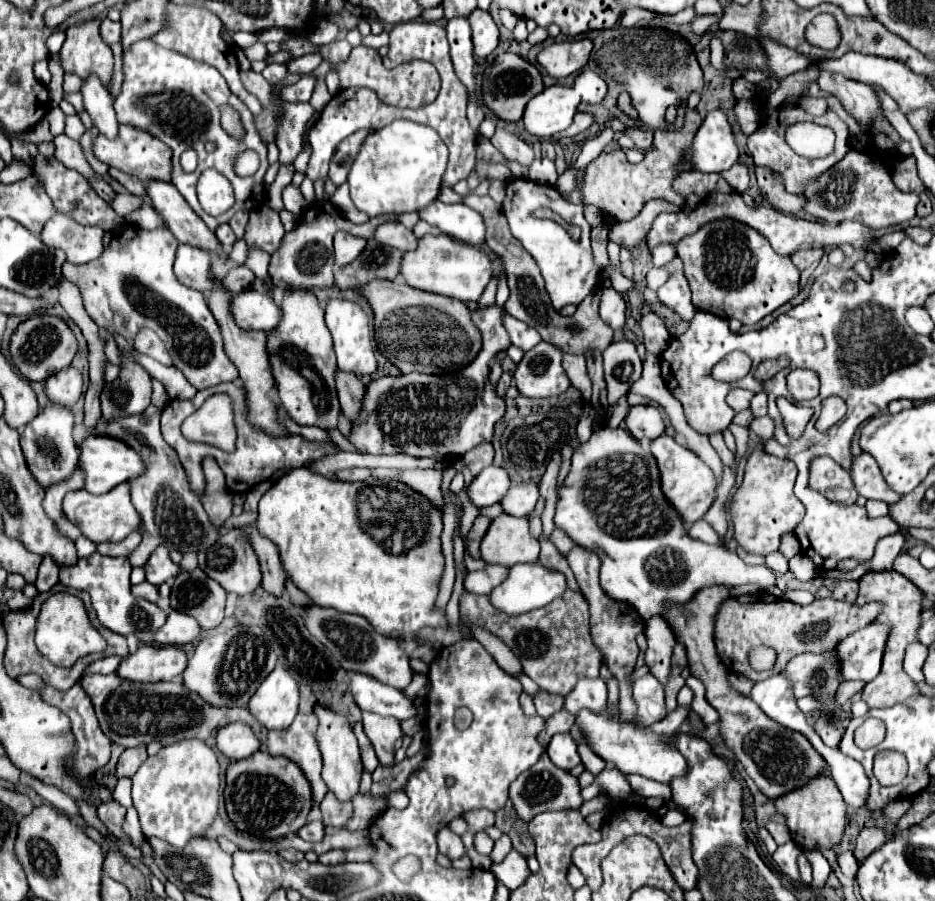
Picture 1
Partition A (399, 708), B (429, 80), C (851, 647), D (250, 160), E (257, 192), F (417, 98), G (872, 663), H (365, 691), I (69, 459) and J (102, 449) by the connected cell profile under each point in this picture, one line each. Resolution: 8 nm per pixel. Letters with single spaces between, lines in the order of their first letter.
A H
B F
C G
D
E
I
J

